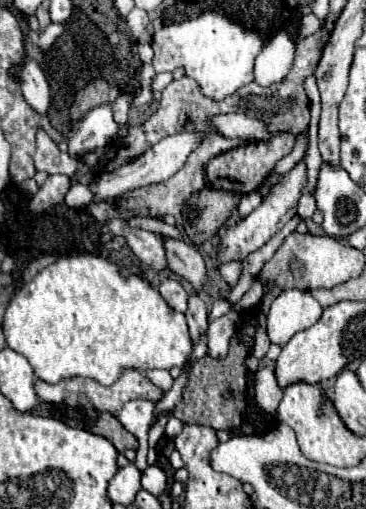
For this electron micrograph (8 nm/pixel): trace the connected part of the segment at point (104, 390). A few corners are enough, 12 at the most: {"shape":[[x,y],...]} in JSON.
{"shape":[[127,368],[115,384],[69,378],[35,382],[51,404],[117,414],[135,398],[161,400],[161,390]]}

